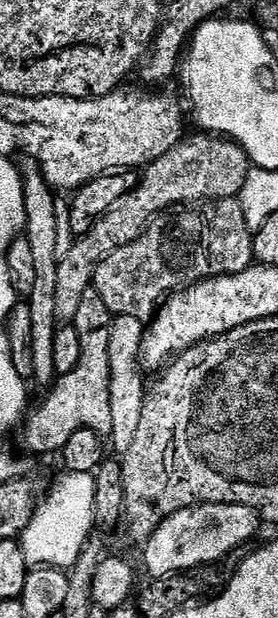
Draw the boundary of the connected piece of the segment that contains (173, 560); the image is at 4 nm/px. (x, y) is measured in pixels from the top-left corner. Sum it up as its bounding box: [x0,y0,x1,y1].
[143,505,261,578]

